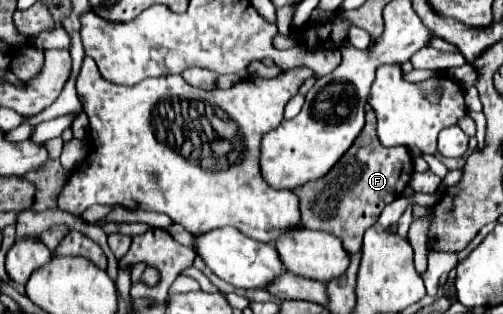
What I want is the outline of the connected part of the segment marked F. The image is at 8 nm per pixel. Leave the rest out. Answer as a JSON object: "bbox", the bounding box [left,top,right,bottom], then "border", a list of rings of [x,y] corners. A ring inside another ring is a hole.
{"bbox":[293,109,413,253],"border":[[[367,109],[365,113],[365,127],[355,139],[355,143],[349,147],[347,155],[335,163],[335,167],[301,187],[295,187],[293,193],[299,197],[299,211],[303,227],[327,231],[341,239],[343,249],[347,253],[357,253],[363,243],[363,233],[379,219],[385,205],[401,197],[403,189],[411,181],[413,173],[413,159],[407,147],[383,147],[375,133],[375,113],[373,109]],[[327,187],[349,187],[343,191],[341,199],[339,193],[327,197]]]}

